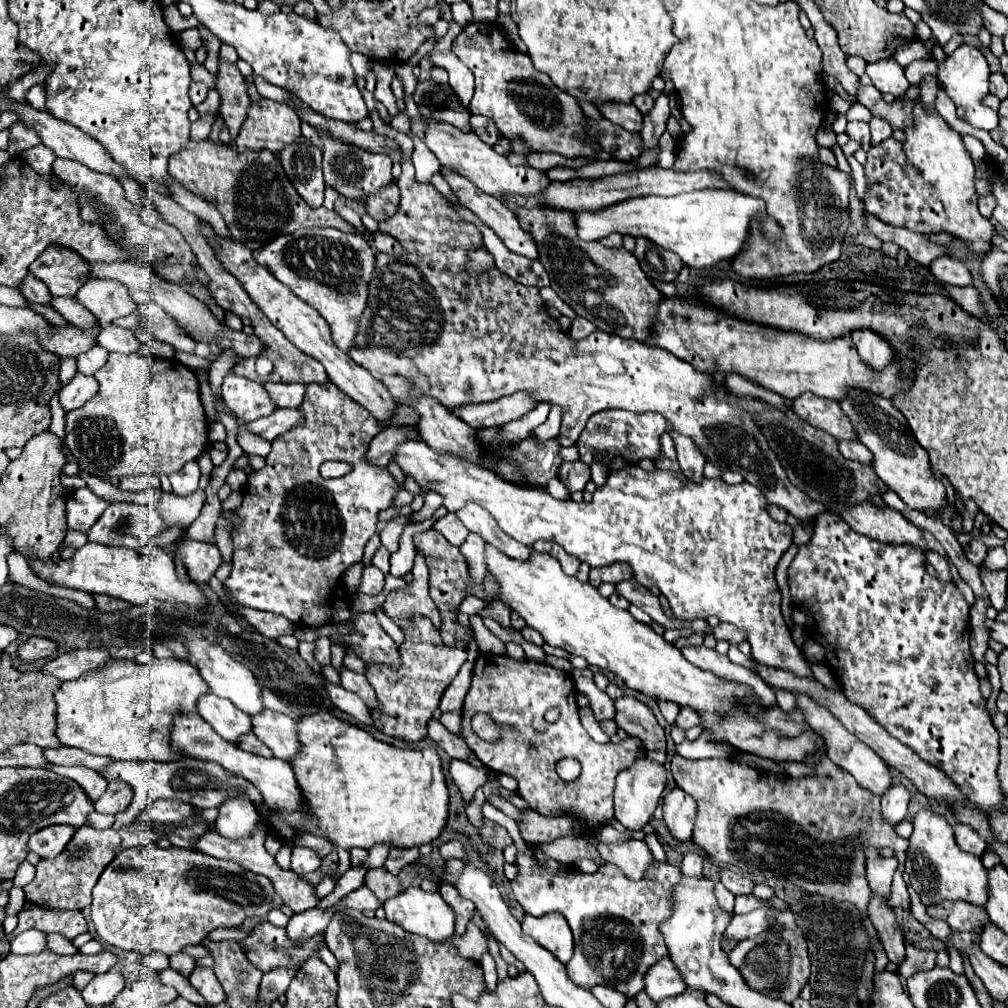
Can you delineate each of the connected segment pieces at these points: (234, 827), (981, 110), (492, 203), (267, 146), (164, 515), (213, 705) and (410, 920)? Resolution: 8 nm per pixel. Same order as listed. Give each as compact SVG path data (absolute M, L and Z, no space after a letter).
M235 796L225 800L219 808L215 828L225 838L249 838L257 826L257 810L245 796Z
M961 44L953 54L947 56L947 60L939 66L939 74L937 78L943 82L945 92L949 94L949 98L957 104L965 108L965 120L975 126L975 128L983 128L987 132L991 132L993 128L997 128L997 112L993 112L991 108L981 104L981 98L985 98L989 94L989 66L985 56L971 44Z
M441 168L441 172L443 172L445 180L449 182L451 190L459 196L461 204L463 204L465 208L469 208L473 214L477 214L477 216L479 216L479 218L481 218L481 220L483 220L483 222L485 222L485 224L487 224L487 226L489 226L489 228L491 228L491 230L503 240L503 244L505 244L511 252L537 260L539 252L537 252L537 244L535 244L535 240L533 240L533 238L521 228L521 224L519 224L515 212L513 212L509 206L505 206L499 198L495 198L495 196L491 196L491 194L485 194L483 190L475 188L475 184L471 184L467 178L459 176L457 172L451 172L451 168Z
M261 98L259 102L251 102L247 118L235 140L235 148L239 154L245 150L269 150L273 154L279 154L299 136L301 124L295 112L279 102Z
M197 490L191 496L177 496L177 494L163 494L155 504L155 512L161 518L163 530L173 526L189 528L191 522L199 516L201 506L205 502L205 492Z
M211 692L199 696L197 712L213 726L219 736L229 742L237 742L239 736L251 732L251 718L235 704L231 704L231 700L219 698Z
M407 888L403 894L385 902L385 914L387 914L387 920L399 924L403 930L419 934L419 936L427 936L433 942L445 942L447 938L453 936L455 912L439 896L439 892L425 892L421 888Z

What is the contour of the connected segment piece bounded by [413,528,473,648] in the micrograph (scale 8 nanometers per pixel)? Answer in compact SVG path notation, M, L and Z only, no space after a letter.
M427 530L427 532L419 532L413 536L413 542L415 542L415 550L419 550L423 556L425 556L425 562L427 562L427 568L429 568L429 594L433 598L433 602L437 604L439 612L441 612L441 638L443 638L443 644L447 646L457 646L459 642L471 642L473 640L473 632L471 628L467 626L461 626L457 616L455 616L455 610L459 608L459 604L469 596L469 584L471 584L471 578L469 578L469 568L467 568L467 560L465 556L459 552L457 546L451 546L445 536L437 530Z

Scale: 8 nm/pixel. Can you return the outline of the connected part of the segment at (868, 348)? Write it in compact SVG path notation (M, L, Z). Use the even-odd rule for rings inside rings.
M871 328L853 330L851 340L855 342L855 346L859 350L859 356L863 360L867 360L867 364L871 364L871 368L875 366L877 370L885 368L891 362L891 356L895 354L891 344L879 332L875 332Z

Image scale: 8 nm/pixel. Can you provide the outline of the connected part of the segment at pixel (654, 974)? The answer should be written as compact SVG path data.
M669 956L659 960L659 964L645 976L645 992L653 1002L683 994L685 990L687 988L683 988L683 980L679 980L679 972L675 972Z

